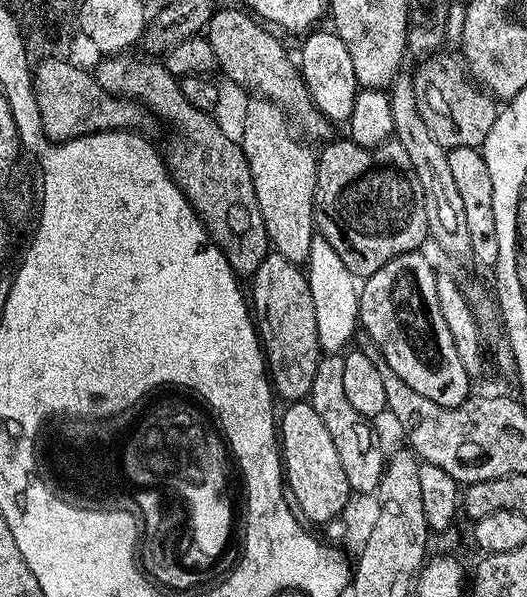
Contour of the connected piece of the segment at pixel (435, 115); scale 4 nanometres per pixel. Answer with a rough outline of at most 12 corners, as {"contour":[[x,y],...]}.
{"contour":[[456,56],[411,76],[419,115],[443,148],[480,149],[498,102]]}

